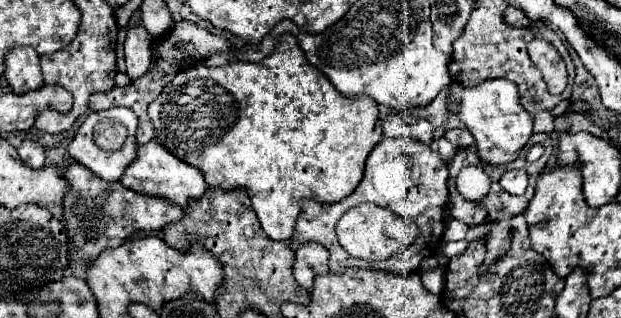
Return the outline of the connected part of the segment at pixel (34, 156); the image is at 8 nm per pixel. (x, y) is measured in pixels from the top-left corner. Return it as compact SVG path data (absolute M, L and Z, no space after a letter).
M24 140L22 146L18 148L18 154L32 168L42 168L44 166L44 148L34 140Z

